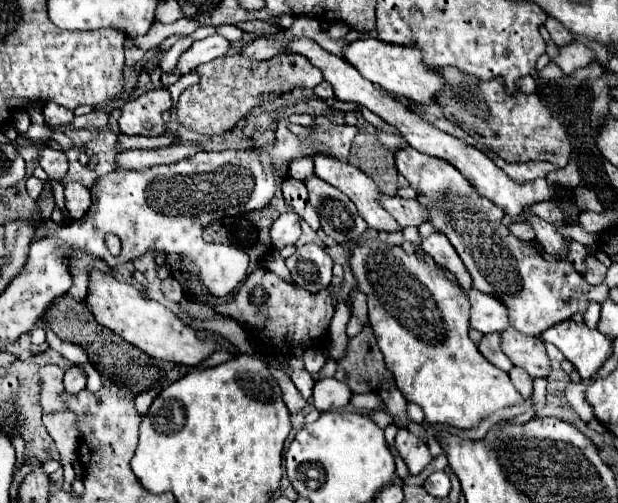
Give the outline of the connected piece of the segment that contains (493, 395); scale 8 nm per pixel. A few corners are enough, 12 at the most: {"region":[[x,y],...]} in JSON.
{"region":[[378,238],[348,256],[386,368],[430,426],[524,402],[468,338],[450,272]]}

